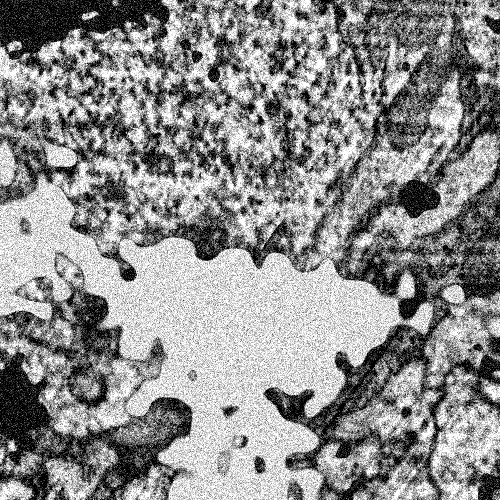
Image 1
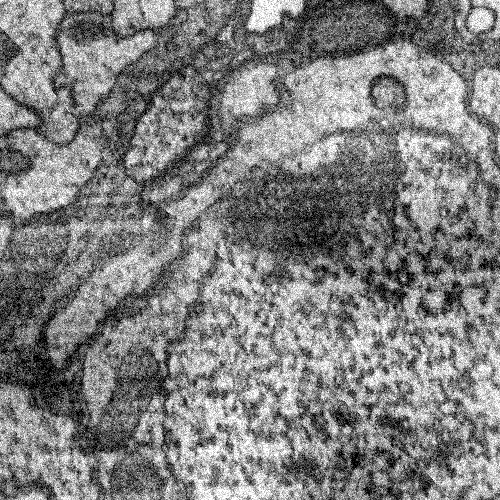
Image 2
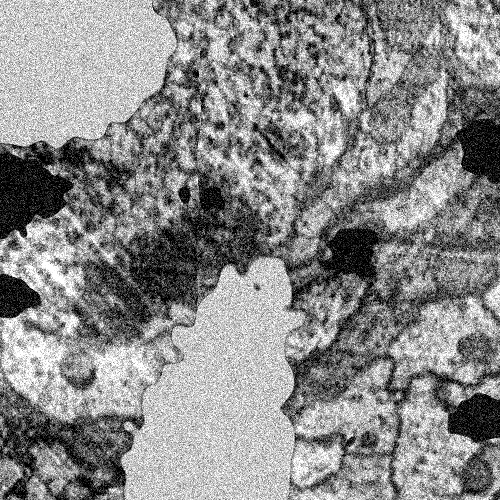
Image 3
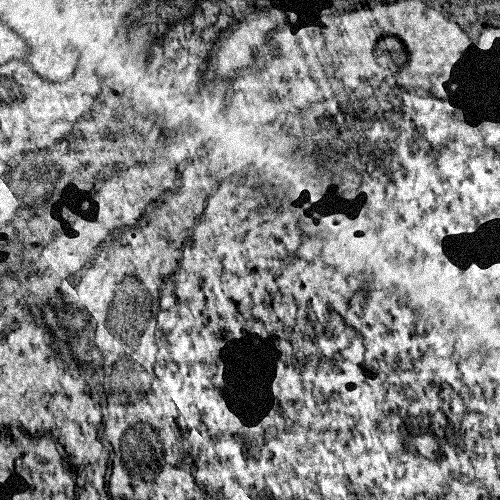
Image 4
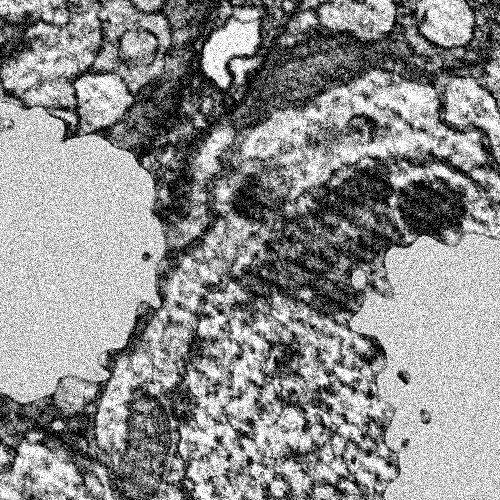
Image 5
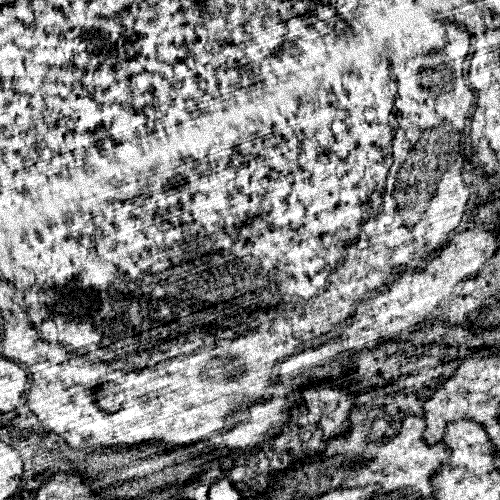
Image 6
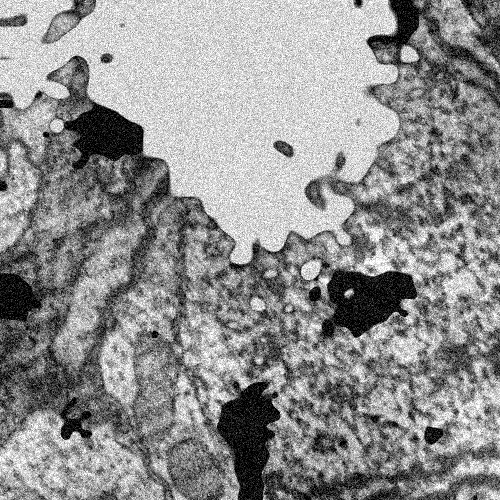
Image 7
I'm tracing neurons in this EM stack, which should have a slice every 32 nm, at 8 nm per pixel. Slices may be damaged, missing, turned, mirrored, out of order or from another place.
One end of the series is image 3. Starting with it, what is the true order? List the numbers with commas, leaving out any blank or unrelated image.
3, 1, 2, 7, 4, 6, 5

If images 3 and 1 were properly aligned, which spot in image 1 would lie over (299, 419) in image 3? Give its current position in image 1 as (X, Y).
(334, 424)

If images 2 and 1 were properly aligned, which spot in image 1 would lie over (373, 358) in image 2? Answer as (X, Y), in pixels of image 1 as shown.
(125, 123)

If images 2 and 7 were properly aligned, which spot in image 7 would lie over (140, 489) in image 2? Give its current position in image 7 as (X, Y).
(200, 468)

